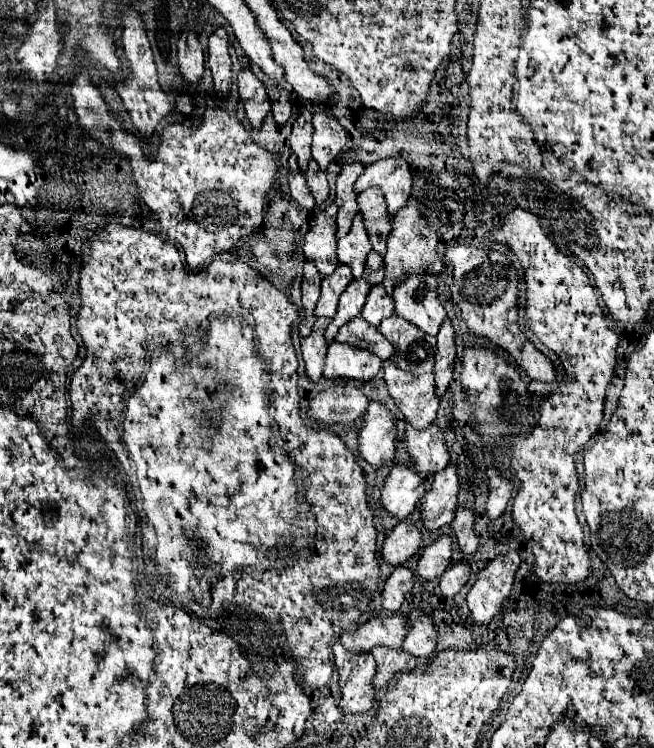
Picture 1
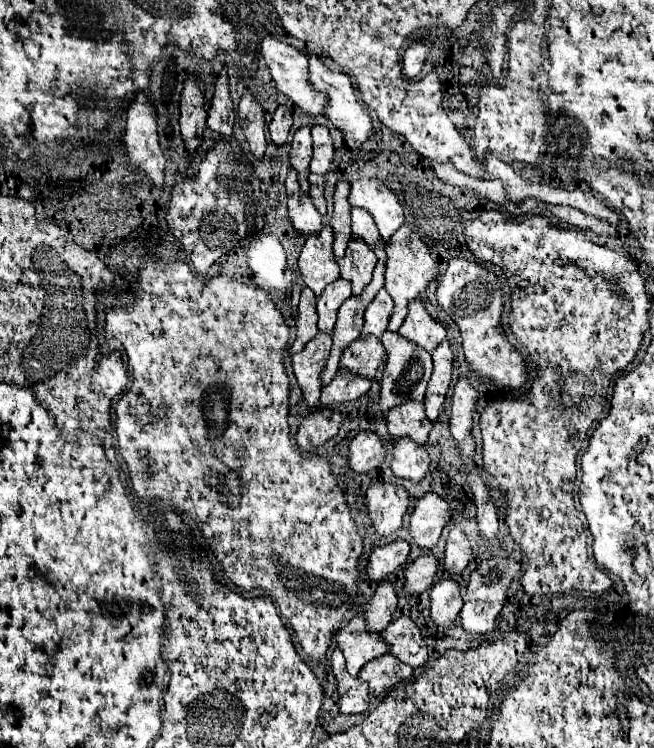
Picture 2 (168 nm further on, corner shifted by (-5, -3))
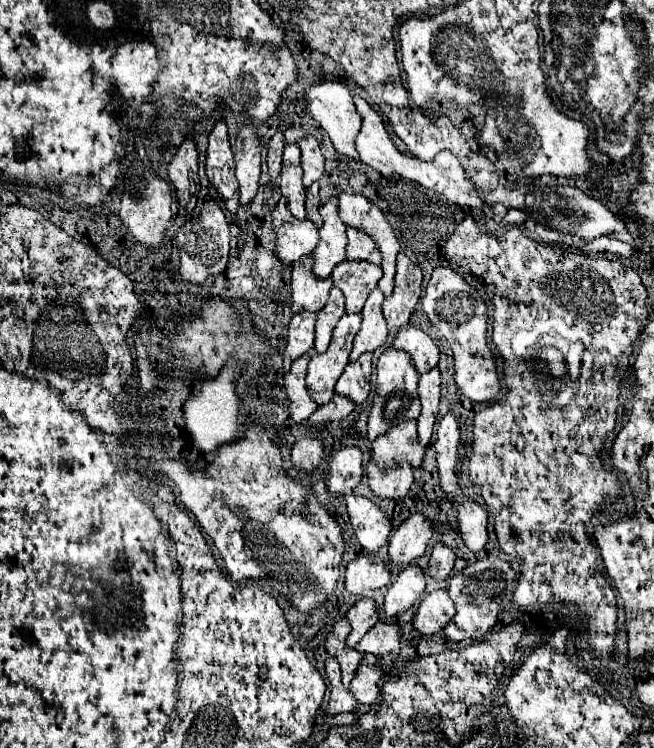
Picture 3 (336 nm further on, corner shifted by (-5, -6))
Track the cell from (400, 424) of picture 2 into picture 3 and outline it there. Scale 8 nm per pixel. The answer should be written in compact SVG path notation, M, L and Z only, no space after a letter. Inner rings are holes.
M415 419L393 427L387 435L381 435L371 445L371 461L381 469L391 469L403 463L419 467L425 457L425 449L417 441Z

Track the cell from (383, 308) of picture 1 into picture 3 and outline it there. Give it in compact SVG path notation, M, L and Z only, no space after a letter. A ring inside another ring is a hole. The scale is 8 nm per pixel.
M373 289L363 305L361 317L361 331L357 333L355 341L353 341L353 351L349 355L349 361L357 361L359 355L367 353L367 351L375 351L381 345L385 345L387 341L387 323L383 319L381 313L381 303L383 303L385 295L379 289Z

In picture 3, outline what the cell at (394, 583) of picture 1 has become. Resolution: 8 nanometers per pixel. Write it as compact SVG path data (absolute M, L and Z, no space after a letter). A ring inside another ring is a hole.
M361 599L357 601L345 615L351 623L351 633L347 637L347 645L355 647L361 637L379 621L377 609L375 609L375 601L373 599Z

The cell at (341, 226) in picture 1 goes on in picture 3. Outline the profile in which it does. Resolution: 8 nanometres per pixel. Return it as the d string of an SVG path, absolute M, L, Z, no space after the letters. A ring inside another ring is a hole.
M331 197L325 205L319 207L319 213L323 217L323 227L319 229L319 243L317 247L311 251L311 259L313 259L313 275L319 279L327 279L333 271L333 267L337 263L343 263L343 251L347 245L347 237L345 237L345 229L343 223L339 223L337 217L337 207L335 207L335 199Z

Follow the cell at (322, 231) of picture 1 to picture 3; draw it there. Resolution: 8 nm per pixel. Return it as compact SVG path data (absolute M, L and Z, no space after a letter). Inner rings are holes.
M305 255L291 269L291 309L293 313L317 313L325 307L333 283L331 279L315 279L311 275L311 257Z

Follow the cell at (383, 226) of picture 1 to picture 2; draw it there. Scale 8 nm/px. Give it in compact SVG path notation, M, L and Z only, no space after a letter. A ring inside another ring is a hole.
M351 208L351 220L353 220L353 238L363 238L373 248L379 260L385 260L385 244L383 238L375 226L373 216L363 208Z

